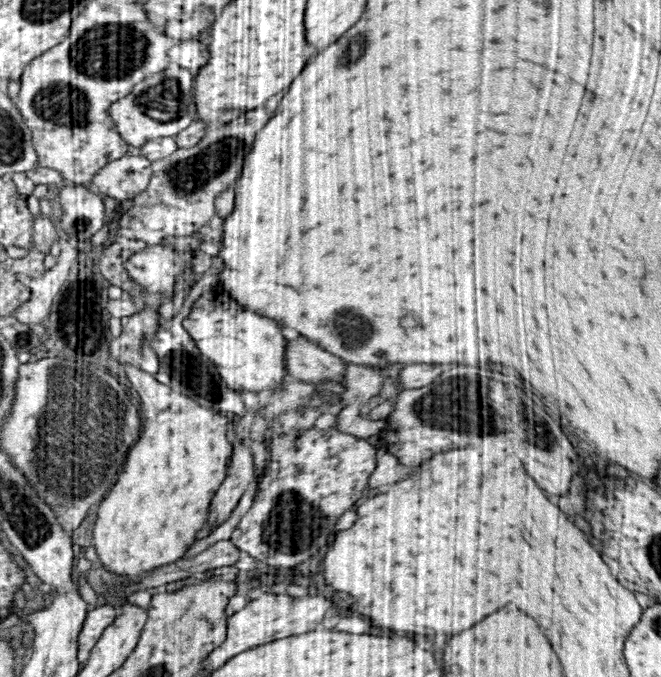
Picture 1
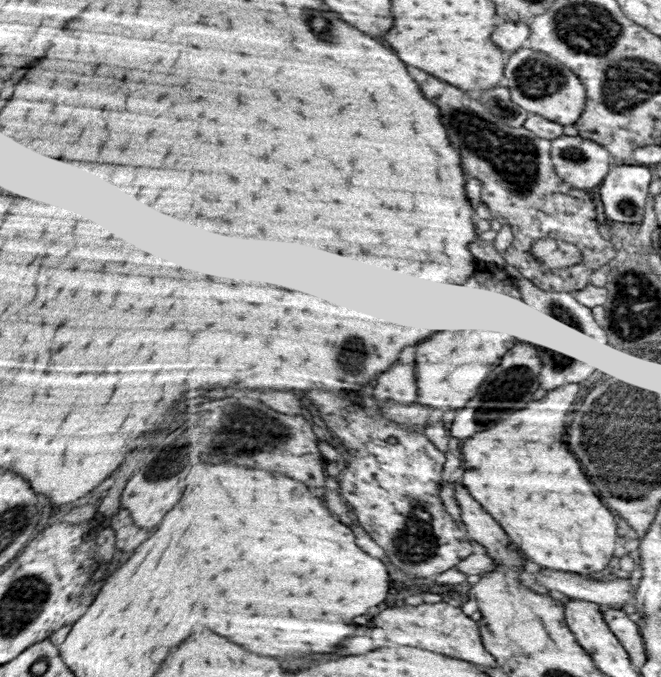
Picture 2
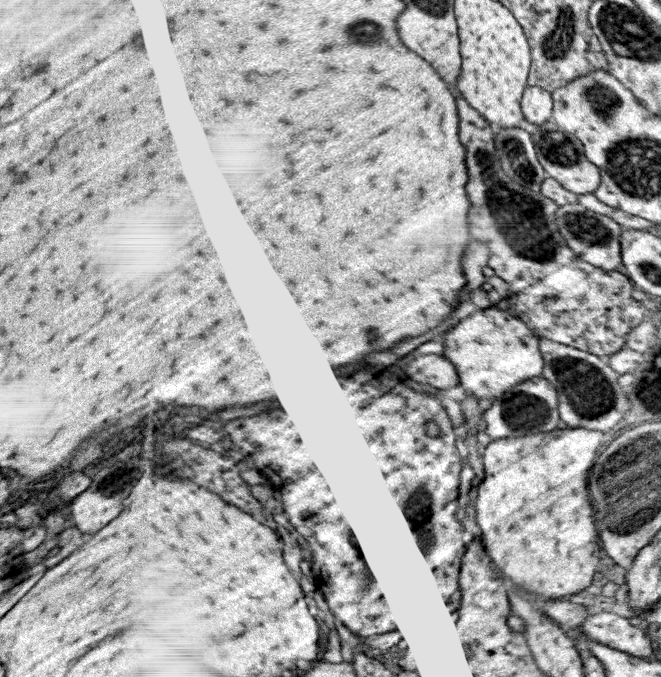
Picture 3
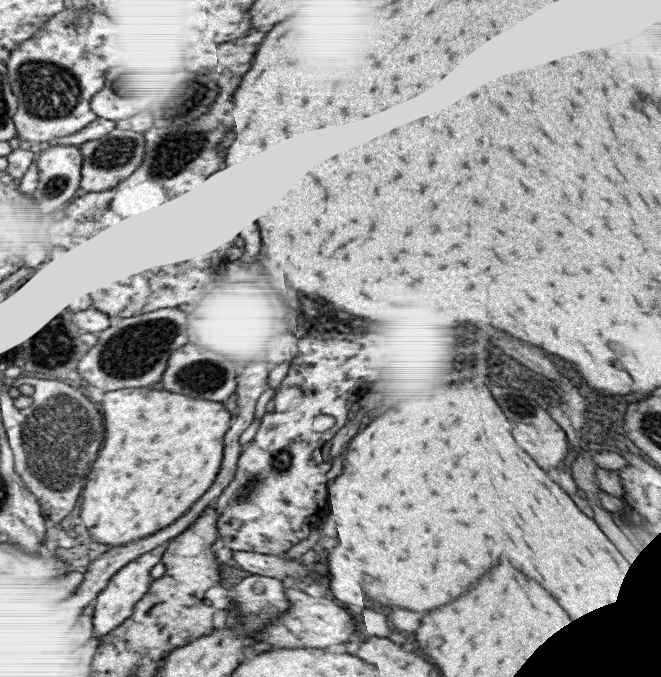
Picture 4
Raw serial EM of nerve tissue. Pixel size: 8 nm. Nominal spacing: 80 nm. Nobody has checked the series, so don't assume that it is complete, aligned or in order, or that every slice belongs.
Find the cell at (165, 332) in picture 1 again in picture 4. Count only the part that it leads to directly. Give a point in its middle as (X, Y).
(207, 375)

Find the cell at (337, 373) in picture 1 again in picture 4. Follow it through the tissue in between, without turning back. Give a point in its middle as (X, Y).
(280, 348)

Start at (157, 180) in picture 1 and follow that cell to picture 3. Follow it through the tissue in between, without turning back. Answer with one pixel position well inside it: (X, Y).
(561, 298)

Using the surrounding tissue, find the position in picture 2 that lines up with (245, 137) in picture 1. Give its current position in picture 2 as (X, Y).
(456, 115)

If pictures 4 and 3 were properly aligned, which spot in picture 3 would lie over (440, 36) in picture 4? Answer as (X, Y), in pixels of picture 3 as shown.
(233, 125)

